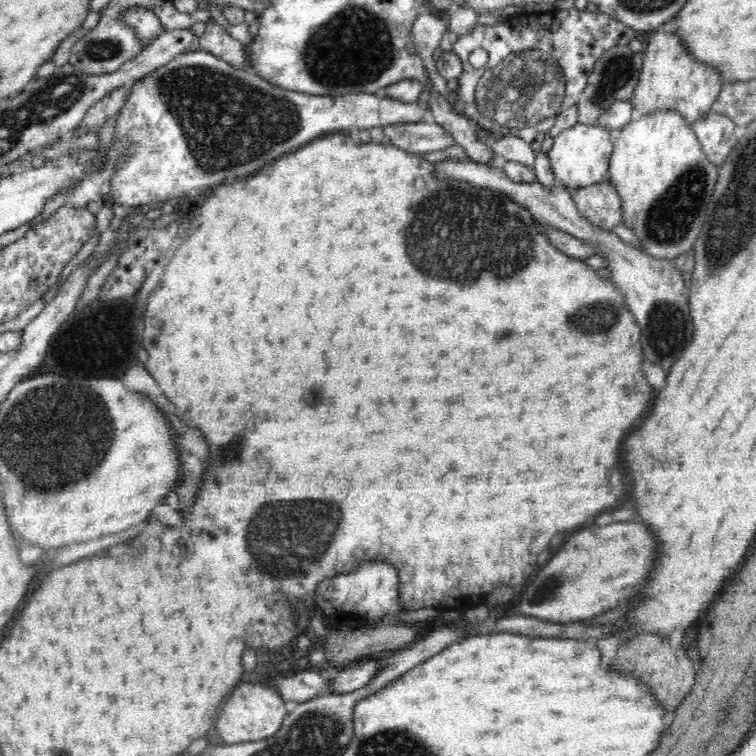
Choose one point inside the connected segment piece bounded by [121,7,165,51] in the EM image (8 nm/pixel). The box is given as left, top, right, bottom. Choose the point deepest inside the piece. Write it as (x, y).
(147, 27)

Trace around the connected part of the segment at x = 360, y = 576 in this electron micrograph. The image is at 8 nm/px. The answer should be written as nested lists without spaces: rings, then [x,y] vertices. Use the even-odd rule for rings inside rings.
[[[386,562],[362,563],[355,571],[322,581],[315,594],[315,604],[322,610],[330,628],[374,627],[386,616],[398,614],[398,571]]]

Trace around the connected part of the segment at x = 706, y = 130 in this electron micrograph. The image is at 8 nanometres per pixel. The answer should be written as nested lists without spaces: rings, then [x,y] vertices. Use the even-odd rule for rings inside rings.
[[[712,111],[700,117],[692,125],[692,130],[706,159],[717,166],[723,164],[738,141],[735,122],[726,115]]]

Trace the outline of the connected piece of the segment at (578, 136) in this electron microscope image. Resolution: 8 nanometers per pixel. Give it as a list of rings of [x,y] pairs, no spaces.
[[[575,124],[554,137],[553,144],[547,152],[550,168],[558,182],[569,191],[595,185],[607,180],[608,162],[613,151],[613,140],[616,133],[604,129],[598,124]]]

